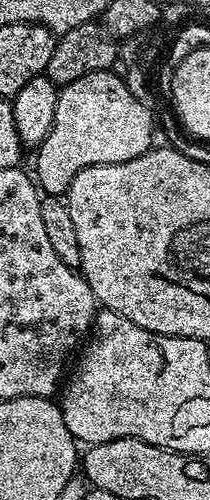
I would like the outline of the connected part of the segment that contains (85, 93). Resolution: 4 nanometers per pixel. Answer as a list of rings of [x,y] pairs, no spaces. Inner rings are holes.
[[[91,72],[59,89],[52,129],[35,153],[34,180],[41,193],[63,197],[74,174],[86,166],[130,162],[153,147],[149,105],[134,98],[124,85],[123,75],[114,73]]]

